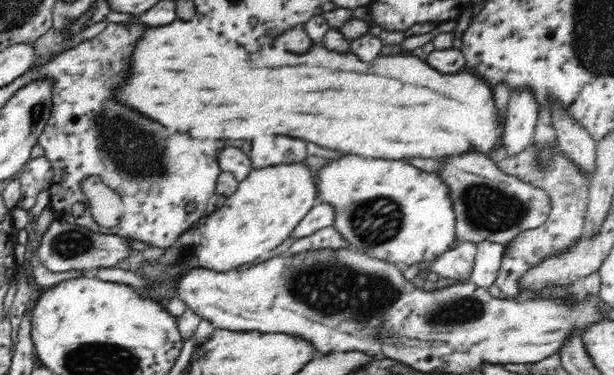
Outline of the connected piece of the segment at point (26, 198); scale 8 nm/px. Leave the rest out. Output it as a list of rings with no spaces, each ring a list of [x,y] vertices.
[[[41,156],[29,159],[18,178],[21,197],[17,206],[27,211],[33,208],[37,202],[37,196],[41,191],[48,190],[53,177],[52,164],[48,158]]]

